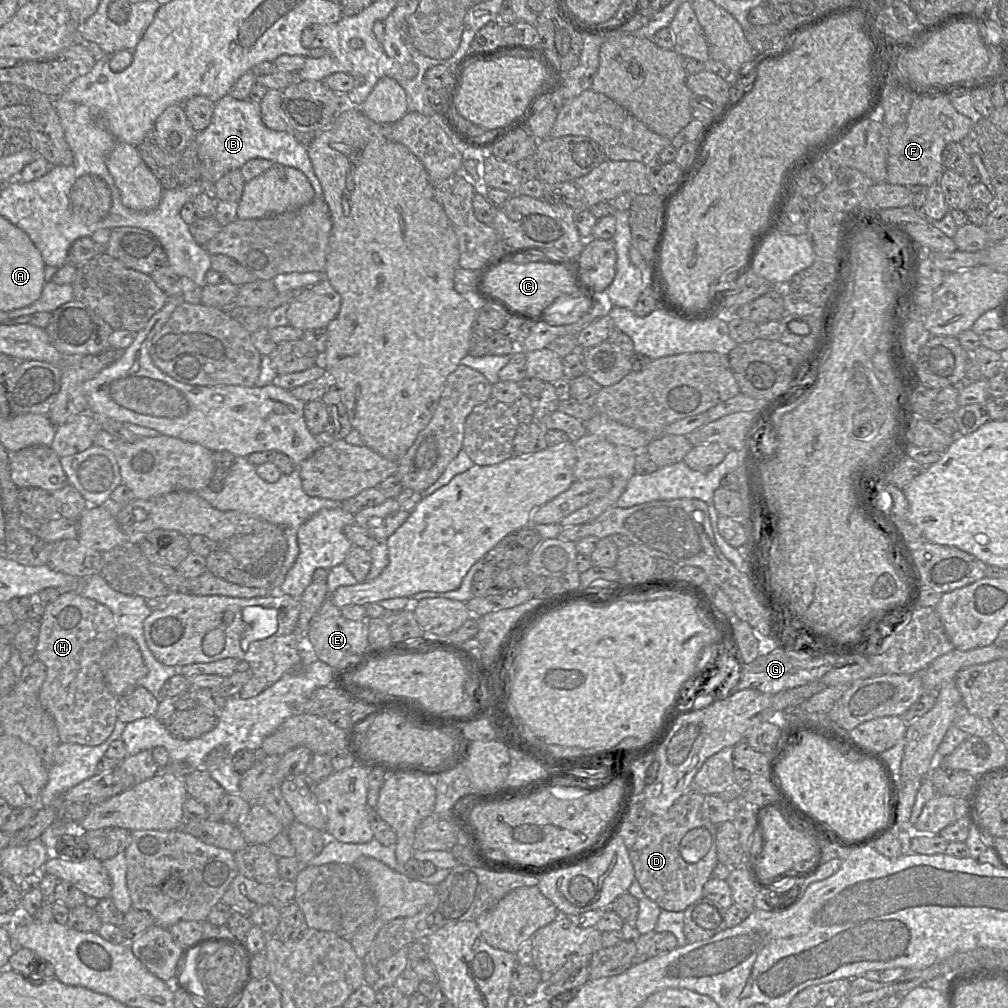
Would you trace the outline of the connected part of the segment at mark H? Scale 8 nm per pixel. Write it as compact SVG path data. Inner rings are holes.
M62 590L54 602L46 605L35 648L38 660L46 666L46 678L39 691L39 700L54 719L61 743L97 746L112 733L117 721L118 697L106 684L100 660L114 645L116 639L116 620L111 610L93 599L82 596L79 591Z

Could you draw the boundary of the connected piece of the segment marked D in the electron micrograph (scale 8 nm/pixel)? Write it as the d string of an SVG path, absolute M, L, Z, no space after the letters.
M690 789L679 797L665 812L649 815L643 825L638 828L636 841L629 850L629 857L635 872L635 879L642 891L662 910L680 912L703 897L705 883L712 877L718 864L716 836L718 825L705 819L701 813L705 799L703 792Z

